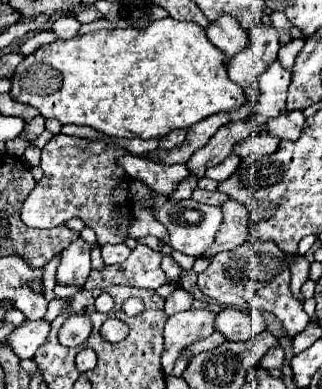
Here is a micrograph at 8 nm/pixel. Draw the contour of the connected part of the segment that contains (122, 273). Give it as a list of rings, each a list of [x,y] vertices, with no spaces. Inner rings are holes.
[[[145,245],[137,249],[117,265],[105,265],[103,269],[93,269],[83,285],[83,289],[105,289],[109,285],[131,285],[141,289],[157,289],[165,283],[165,273],[161,269],[161,253],[151,251]]]

